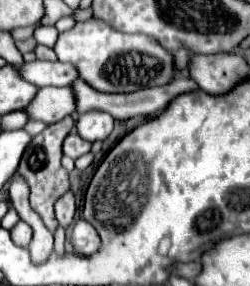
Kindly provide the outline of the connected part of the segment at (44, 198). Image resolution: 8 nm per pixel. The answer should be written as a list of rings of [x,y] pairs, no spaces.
[[[67,115],[63,121],[55,123],[55,125],[49,125],[47,129],[43,129],[39,135],[35,135],[31,139],[31,143],[27,145],[23,157],[21,157],[21,163],[19,163],[19,173],[27,179],[29,187],[31,187],[31,207],[33,211],[43,219],[45,227],[55,233],[57,229],[57,221],[55,221],[55,213],[53,213],[53,205],[55,201],[65,195],[69,191],[69,173],[63,169],[61,165],[61,143],[63,139],[69,135],[69,131],[75,127],[75,121],[71,115]]]

